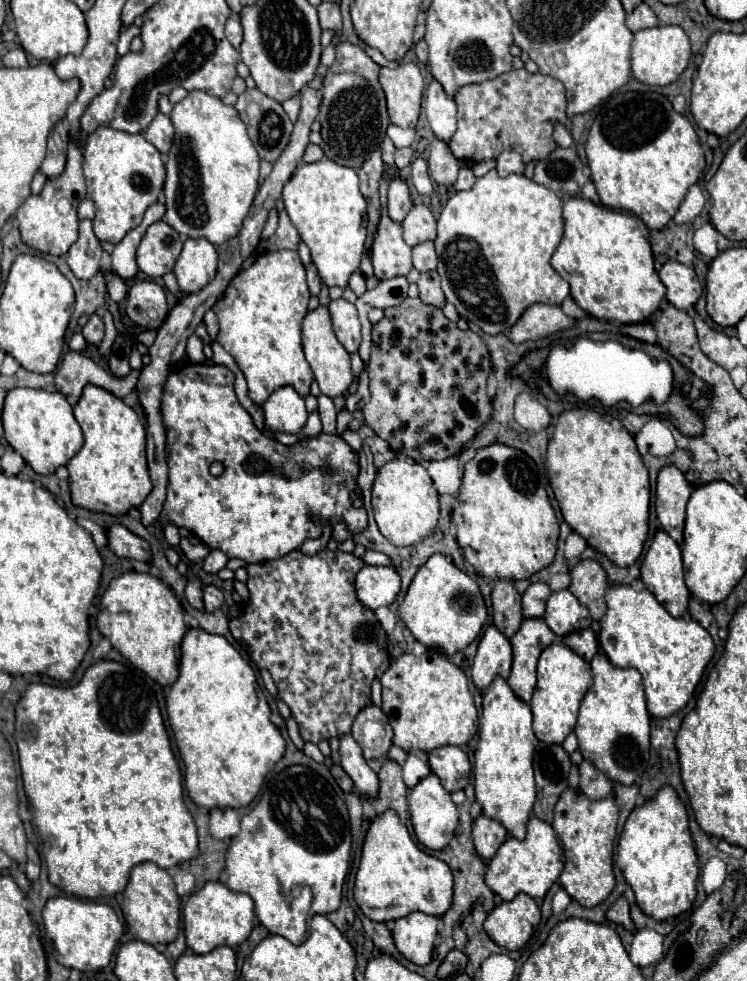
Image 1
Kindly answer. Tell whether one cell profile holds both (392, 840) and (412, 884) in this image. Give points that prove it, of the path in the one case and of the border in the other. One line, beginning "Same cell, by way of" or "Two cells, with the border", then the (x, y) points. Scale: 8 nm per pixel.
Same cell, by way of (384, 848), (411, 885)

